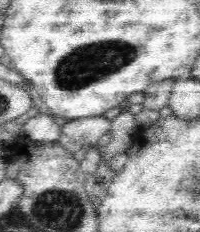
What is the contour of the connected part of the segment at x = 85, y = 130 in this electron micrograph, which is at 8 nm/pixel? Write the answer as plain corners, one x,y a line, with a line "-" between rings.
104,116
68,120
59,126
56,144
75,155
77,151
93,148
100,137
107,135
109,120

